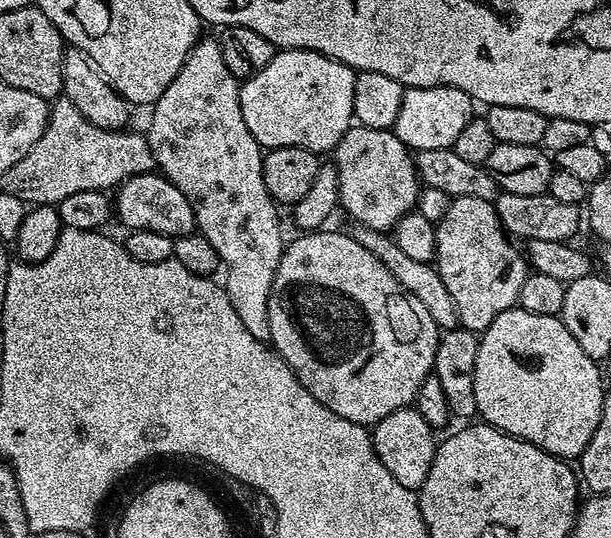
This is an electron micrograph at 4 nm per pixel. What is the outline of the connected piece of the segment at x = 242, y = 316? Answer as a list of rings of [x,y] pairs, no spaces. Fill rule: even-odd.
[[[200,39],[192,47],[188,59],[184,59],[184,67],[180,67],[176,79],[168,83],[168,91],[164,91],[164,95],[160,95],[160,99],[154,102],[150,130],[145,130],[144,136],[150,144],[155,166],[162,176],[180,187],[180,191],[184,191],[184,199],[192,203],[197,232],[202,233],[204,239],[212,243],[212,247],[216,247],[216,255],[224,266],[224,273],[226,269],[224,288],[240,323],[244,323],[244,328],[257,341],[269,342],[268,299],[276,279],[276,267],[282,258],[284,240],[282,225],[278,222],[279,206],[272,195],[268,195],[268,187],[264,187],[264,150],[252,131],[248,131],[248,123],[244,123],[239,88],[239,78],[228,71],[217,40]]]

